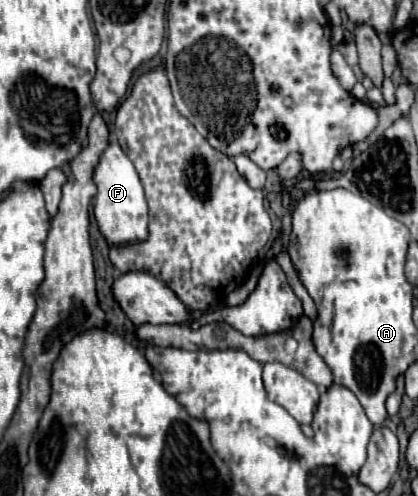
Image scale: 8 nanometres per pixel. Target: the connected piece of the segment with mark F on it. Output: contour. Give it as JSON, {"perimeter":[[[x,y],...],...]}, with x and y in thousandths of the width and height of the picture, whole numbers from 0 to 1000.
{"perimeter":[[[280,286],[246,306],[237,335],[227,339],[227,371],[232,391],[222,399],[222,431],[237,456],[237,468],[256,484],[261,496],[304,496],[318,488],[352,484],[352,407],[342,391],[342,375],[323,347],[318,327],[294,310]]]}

